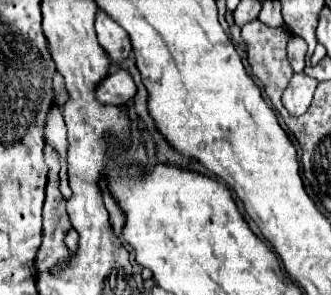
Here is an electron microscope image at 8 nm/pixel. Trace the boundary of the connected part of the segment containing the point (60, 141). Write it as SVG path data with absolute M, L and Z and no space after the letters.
M53 105L47 117L47 129L45 129L45 141L47 145L55 147L55 151L61 157L61 194L65 199L71 197L71 189L67 185L67 131L65 131L65 121L61 115L59 105Z

